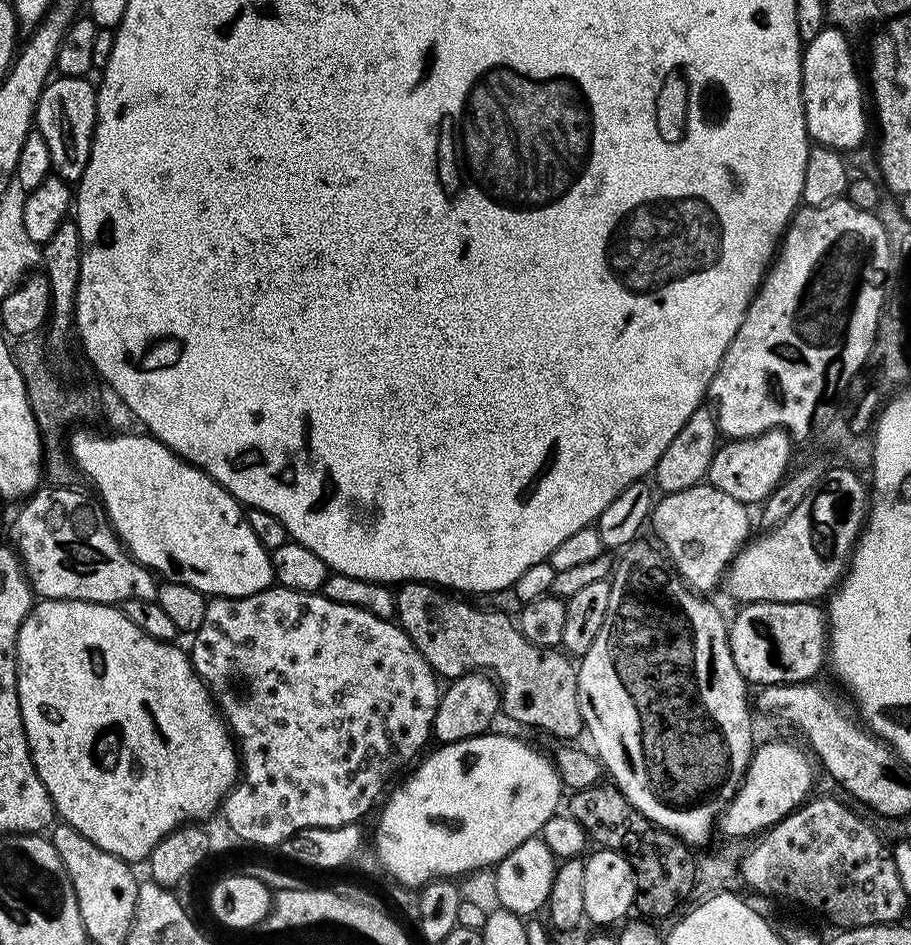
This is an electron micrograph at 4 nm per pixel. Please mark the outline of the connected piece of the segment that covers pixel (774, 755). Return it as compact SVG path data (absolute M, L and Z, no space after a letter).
M772 740L753 751L740 785L736 787L734 798L728 801L718 817L718 832L719 835L721 832L721 837L755 837L772 828L778 821L785 820L813 795L812 783L816 780L818 768L813 757L801 748L788 740Z

